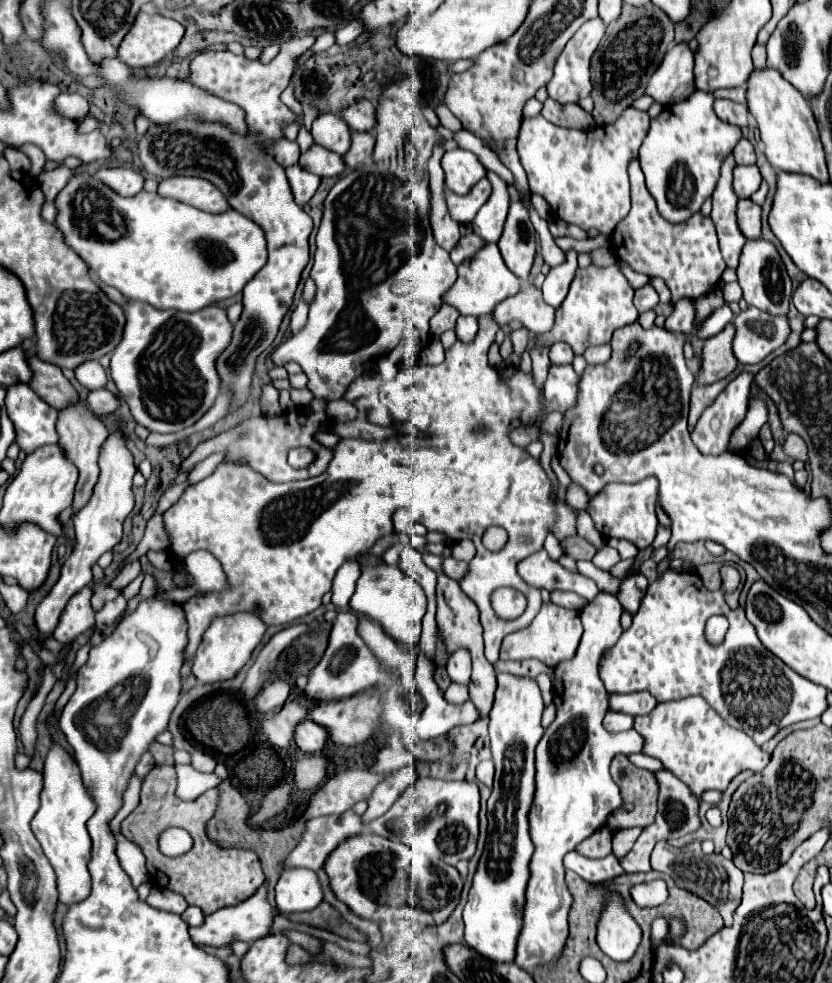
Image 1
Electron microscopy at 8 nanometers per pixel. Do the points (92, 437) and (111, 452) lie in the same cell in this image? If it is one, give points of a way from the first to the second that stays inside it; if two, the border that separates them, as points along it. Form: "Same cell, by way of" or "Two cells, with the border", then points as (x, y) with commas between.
Two cells, with the border (73, 519), (92, 498), (94, 487), (100, 476), (100, 466), (98, 465), (99, 452), (101, 451), (101, 446), (103, 446), (108, 438), (108, 428)

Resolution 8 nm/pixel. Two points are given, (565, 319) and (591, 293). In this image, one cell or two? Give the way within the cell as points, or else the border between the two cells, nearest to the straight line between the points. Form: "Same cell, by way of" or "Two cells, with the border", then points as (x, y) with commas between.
Same cell, by way of (586, 311)

